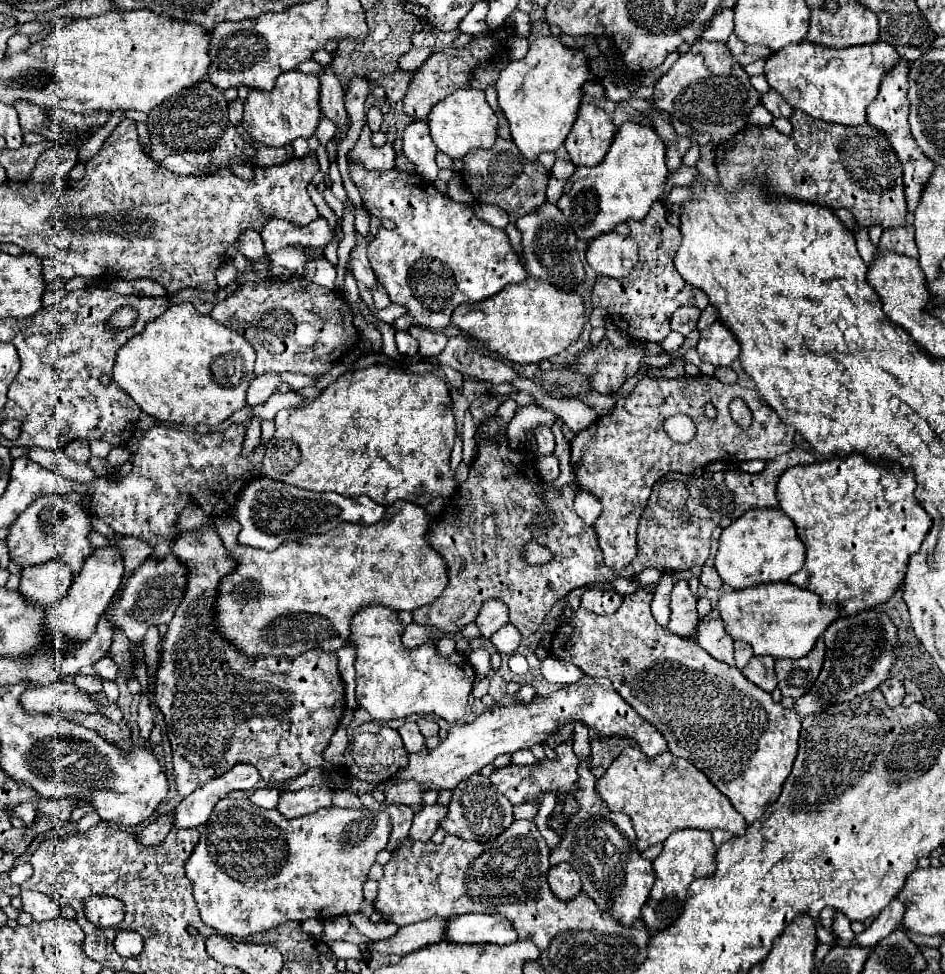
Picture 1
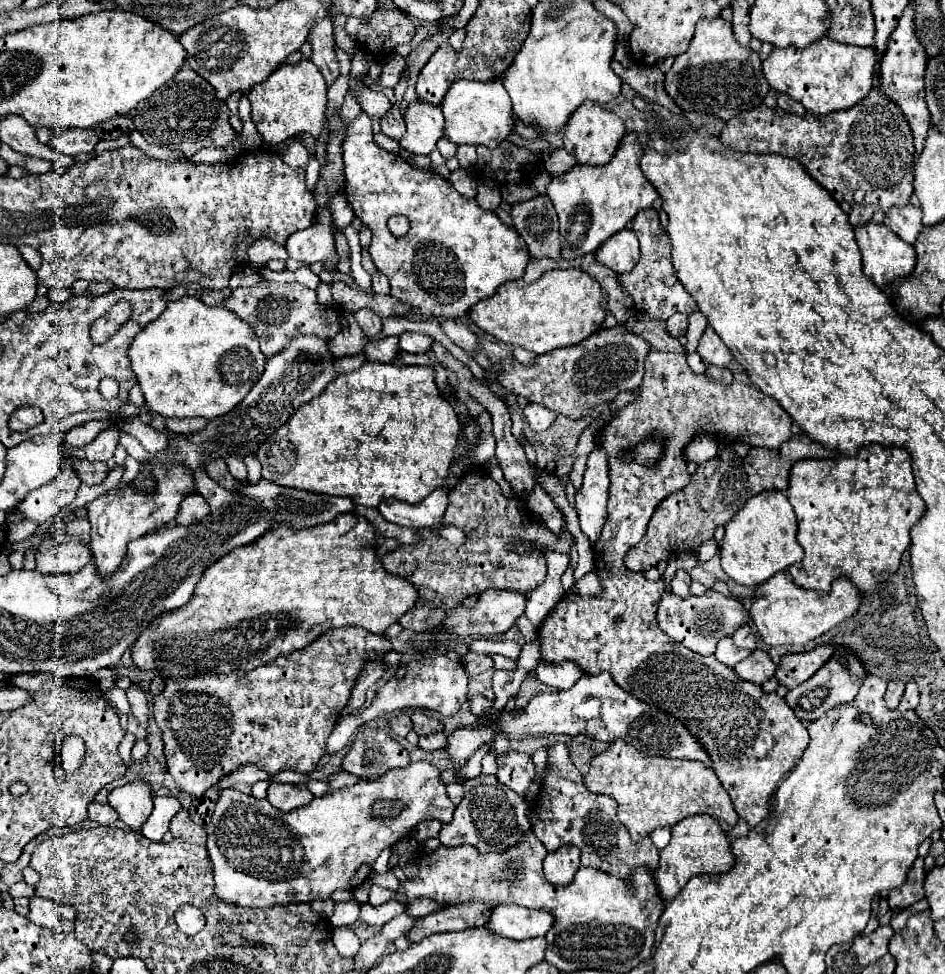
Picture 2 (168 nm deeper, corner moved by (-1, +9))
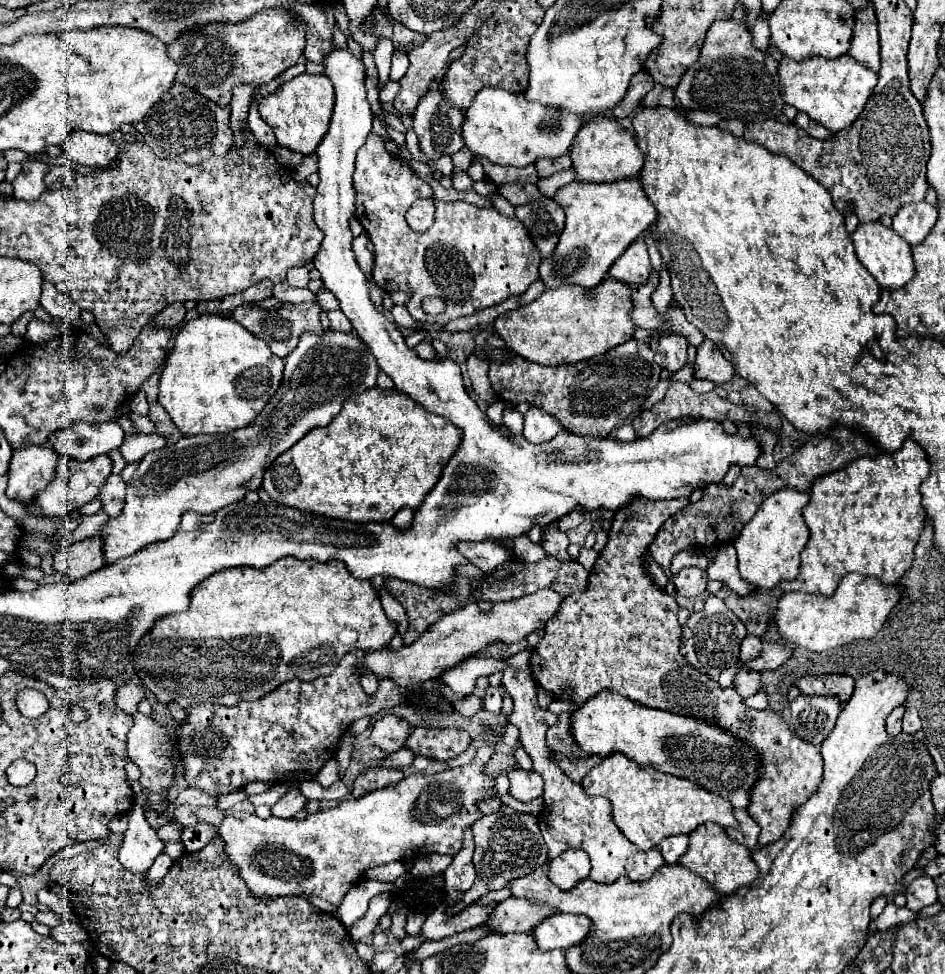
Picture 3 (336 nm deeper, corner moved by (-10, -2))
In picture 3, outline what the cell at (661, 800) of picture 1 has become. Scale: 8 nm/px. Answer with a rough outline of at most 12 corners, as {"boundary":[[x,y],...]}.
{"boundary":[[620,753],[584,777],[640,851],[708,821],[738,827],[724,797]]}

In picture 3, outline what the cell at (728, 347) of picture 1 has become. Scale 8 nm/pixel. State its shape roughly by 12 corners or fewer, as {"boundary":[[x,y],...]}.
{"boundary":[[706,339],[694,361],[696,377],[724,385],[734,377],[732,363]]}

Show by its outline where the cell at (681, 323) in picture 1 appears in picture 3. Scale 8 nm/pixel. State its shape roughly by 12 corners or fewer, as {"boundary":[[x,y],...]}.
{"boundary":[[664,335],[654,353],[668,371],[686,365],[688,341]]}

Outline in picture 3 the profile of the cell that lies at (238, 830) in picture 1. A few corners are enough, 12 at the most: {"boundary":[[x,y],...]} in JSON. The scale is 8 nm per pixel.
{"boundary":[[470,765],[304,819],[226,815],[258,899],[340,905],[362,871],[456,855],[494,781]]}

